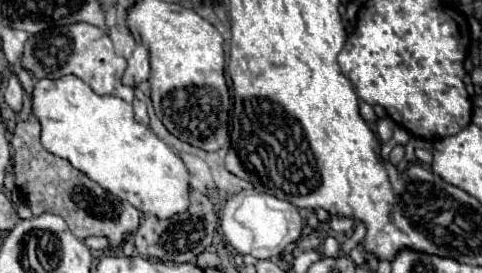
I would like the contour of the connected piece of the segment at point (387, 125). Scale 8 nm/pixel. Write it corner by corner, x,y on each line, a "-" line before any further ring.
378,120
376,132
378,132
378,138
382,140
382,144
386,144
392,138
392,130
394,130
394,122
392,120

